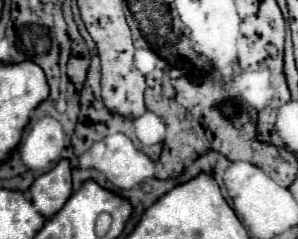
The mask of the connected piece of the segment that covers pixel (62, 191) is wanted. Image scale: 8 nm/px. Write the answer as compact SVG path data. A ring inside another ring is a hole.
M61 159L55 169L35 179L31 187L31 201L45 217L51 217L65 205L71 193L71 163L67 159Z

